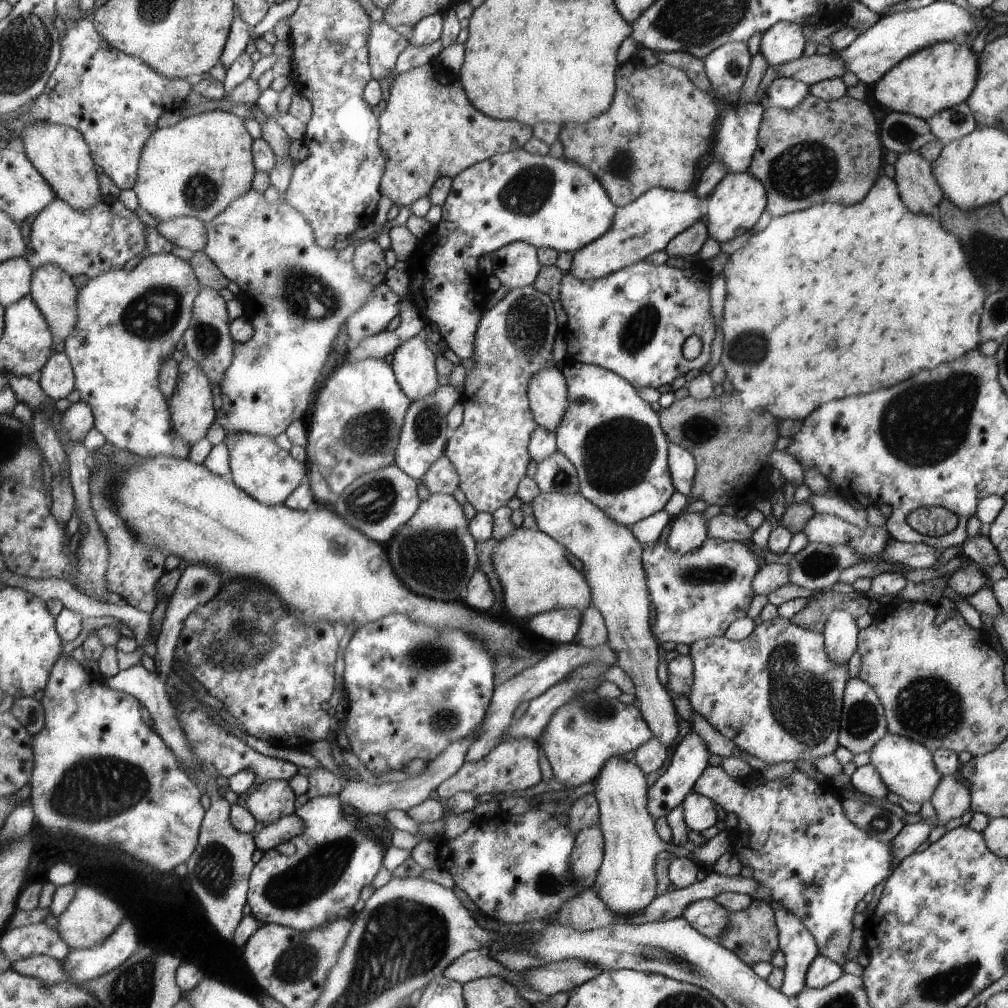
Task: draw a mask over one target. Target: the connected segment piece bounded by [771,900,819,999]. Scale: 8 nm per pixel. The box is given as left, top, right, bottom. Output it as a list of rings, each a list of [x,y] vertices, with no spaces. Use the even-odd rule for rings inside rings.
[[[776,900],[771,902],[775,909],[775,918],[779,921],[780,950],[784,953],[786,964],[780,992],[794,999],[794,996],[806,984],[806,972],[810,963],[819,955],[814,936],[802,924],[802,920],[778,905]]]

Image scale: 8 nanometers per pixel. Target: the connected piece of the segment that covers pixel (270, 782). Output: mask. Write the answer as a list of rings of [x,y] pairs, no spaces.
[[[268,779],[246,794],[243,801],[258,822],[268,826],[294,813],[296,793],[286,779]]]

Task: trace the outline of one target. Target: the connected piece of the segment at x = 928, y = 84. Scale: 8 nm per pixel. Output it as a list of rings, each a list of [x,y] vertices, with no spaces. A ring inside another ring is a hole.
[[[936,42],[901,60],[872,86],[876,102],[887,112],[900,112],[930,120],[932,116],[963,103],[974,91],[979,72],[979,58],[971,46],[958,42]]]

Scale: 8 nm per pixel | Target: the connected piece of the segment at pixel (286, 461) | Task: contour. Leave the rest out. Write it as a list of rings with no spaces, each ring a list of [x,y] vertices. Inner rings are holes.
[[[236,432],[228,434],[229,465],[234,484],[244,489],[250,496],[262,504],[280,505],[300,486],[304,472],[302,462],[296,462],[289,451],[284,450],[272,436],[252,434],[252,432]]]

